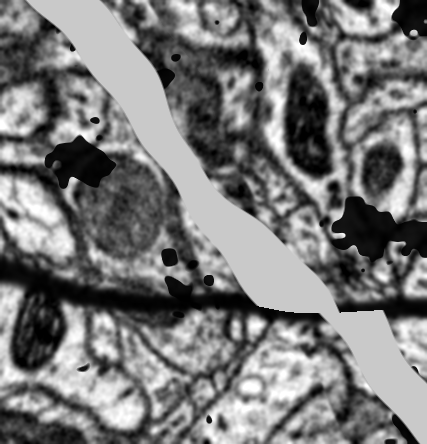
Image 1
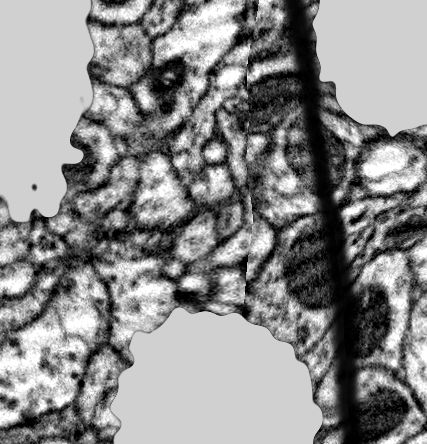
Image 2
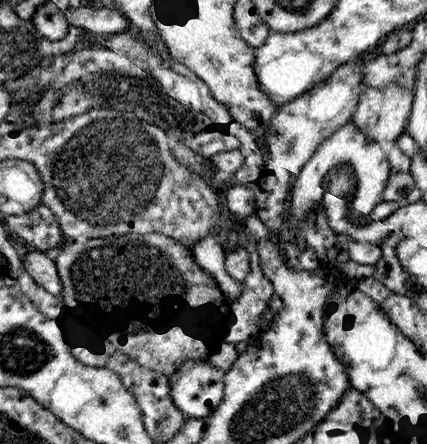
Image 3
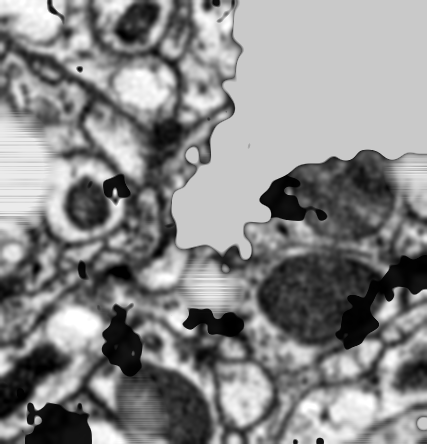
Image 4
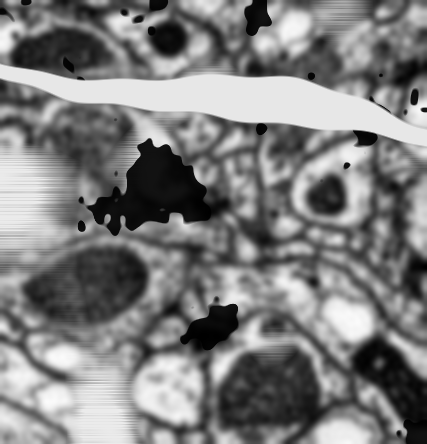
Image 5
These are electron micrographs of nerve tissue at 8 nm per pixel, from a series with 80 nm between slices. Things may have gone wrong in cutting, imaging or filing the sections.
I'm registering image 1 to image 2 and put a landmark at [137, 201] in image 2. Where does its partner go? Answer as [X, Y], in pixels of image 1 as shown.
[320, 237]

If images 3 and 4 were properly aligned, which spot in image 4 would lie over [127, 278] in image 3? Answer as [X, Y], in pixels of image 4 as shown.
[320, 291]

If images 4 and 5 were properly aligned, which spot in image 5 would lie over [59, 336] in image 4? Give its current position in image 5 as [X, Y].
[366, 334]

